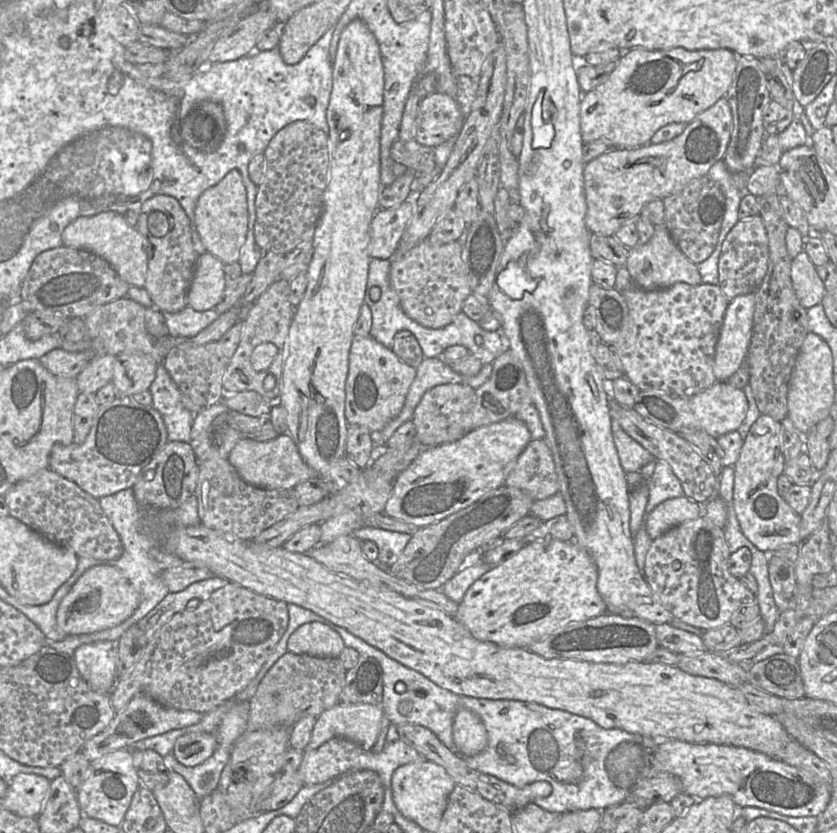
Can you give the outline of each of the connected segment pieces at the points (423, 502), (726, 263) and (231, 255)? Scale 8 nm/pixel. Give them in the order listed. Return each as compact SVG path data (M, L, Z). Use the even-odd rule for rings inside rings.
M510 417L501 422L479 427L459 440L426 448L395 477L383 513L418 528L439 522L473 504L489 491L504 486L506 476L531 440L527 425L515 417Z
M756 215L739 219L723 240L718 259L718 286L729 302L758 288L767 272L768 261L769 241L761 217Z
M238 170L228 172L220 182L201 194L195 209L194 224L207 252L224 265L238 263L248 230L247 193Z

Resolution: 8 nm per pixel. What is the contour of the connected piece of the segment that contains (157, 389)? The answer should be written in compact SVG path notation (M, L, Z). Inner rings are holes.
M160 364L149 392L152 405L164 420L169 440L192 443L193 413L182 404L182 396L167 370Z

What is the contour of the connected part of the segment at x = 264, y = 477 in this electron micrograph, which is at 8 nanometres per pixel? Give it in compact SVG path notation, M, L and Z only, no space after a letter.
M281 433L268 441L242 439L233 448L228 460L246 483L267 490L292 490L301 482L317 478L316 473L304 461L296 443L287 433Z

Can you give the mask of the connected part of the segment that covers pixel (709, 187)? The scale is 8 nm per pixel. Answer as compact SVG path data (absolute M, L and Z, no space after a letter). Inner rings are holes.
M709 176L696 178L662 201L665 208L664 225L676 245L693 263L704 262L715 250L726 213L726 197L719 183Z

